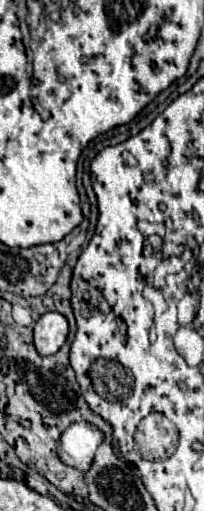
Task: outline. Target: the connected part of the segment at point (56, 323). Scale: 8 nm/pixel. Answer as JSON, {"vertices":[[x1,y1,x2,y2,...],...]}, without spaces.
{"vertices":[[48,311,34,327,34,345,40,355,54,355,68,337,68,321,64,315]]}

